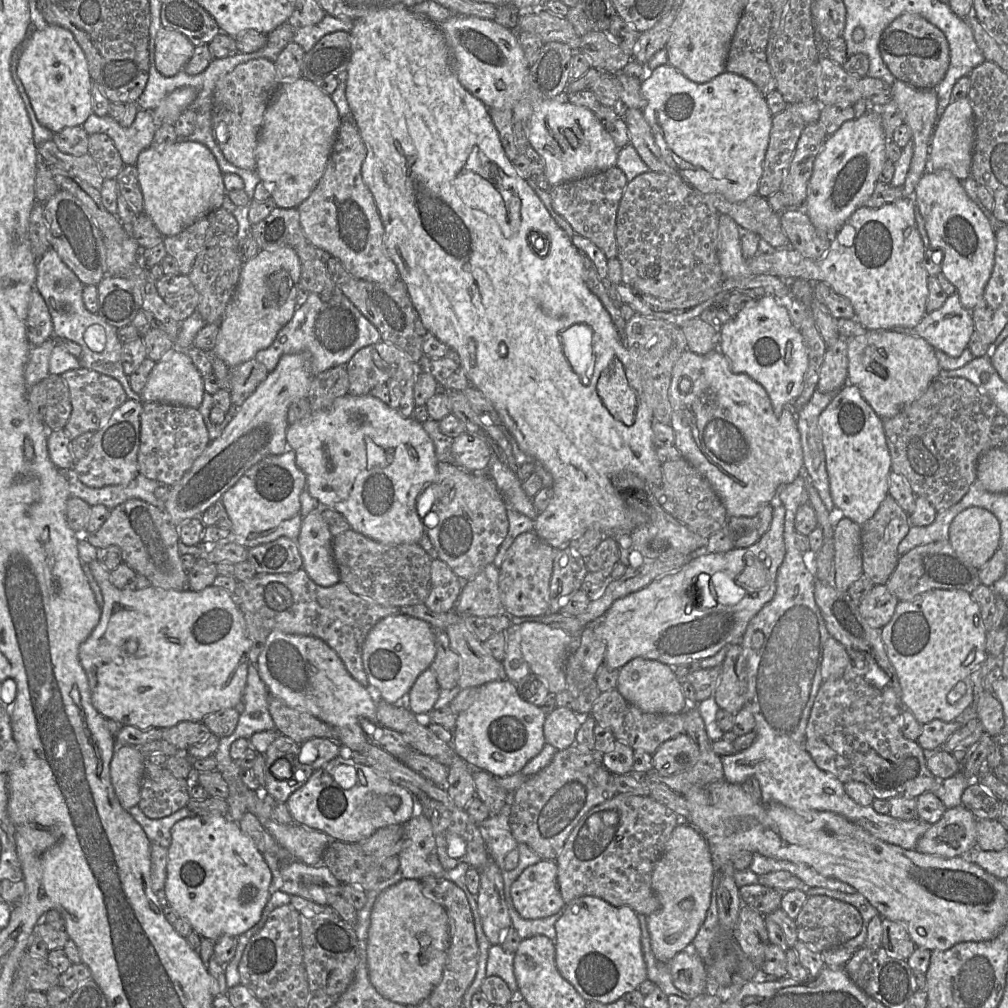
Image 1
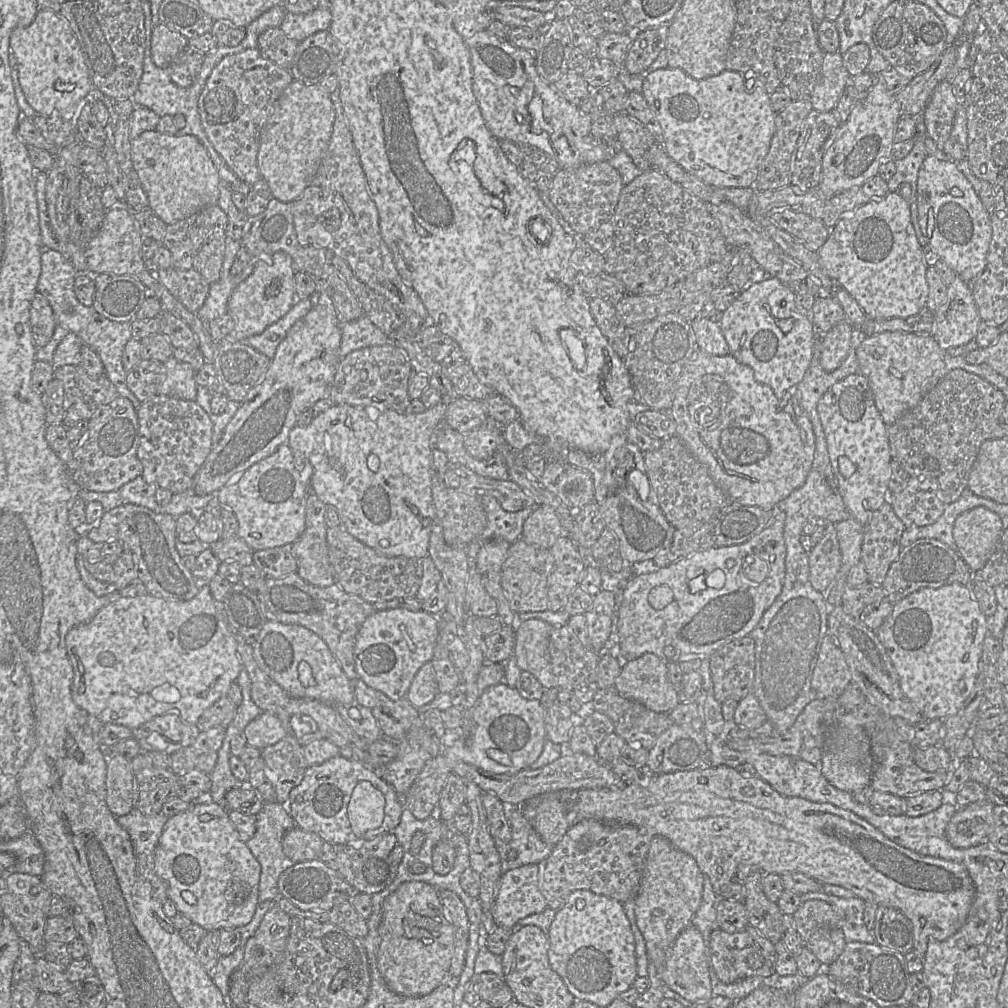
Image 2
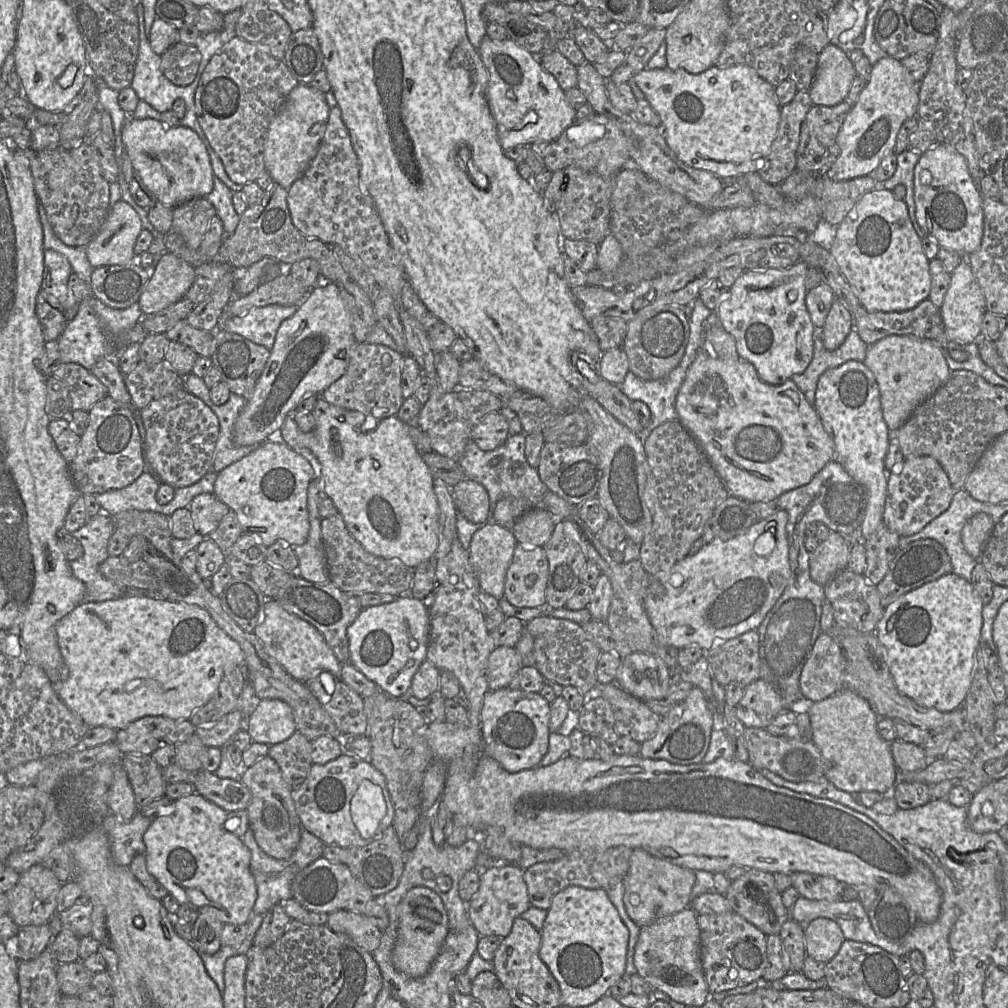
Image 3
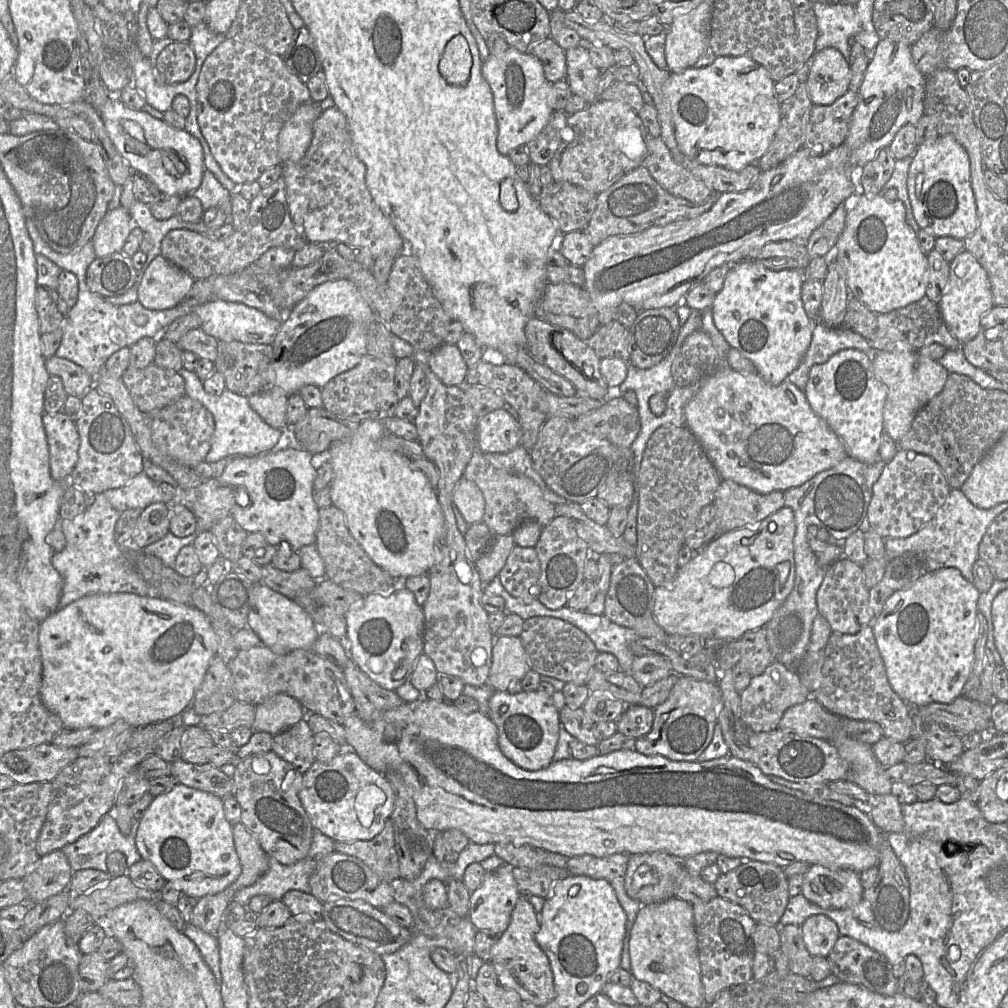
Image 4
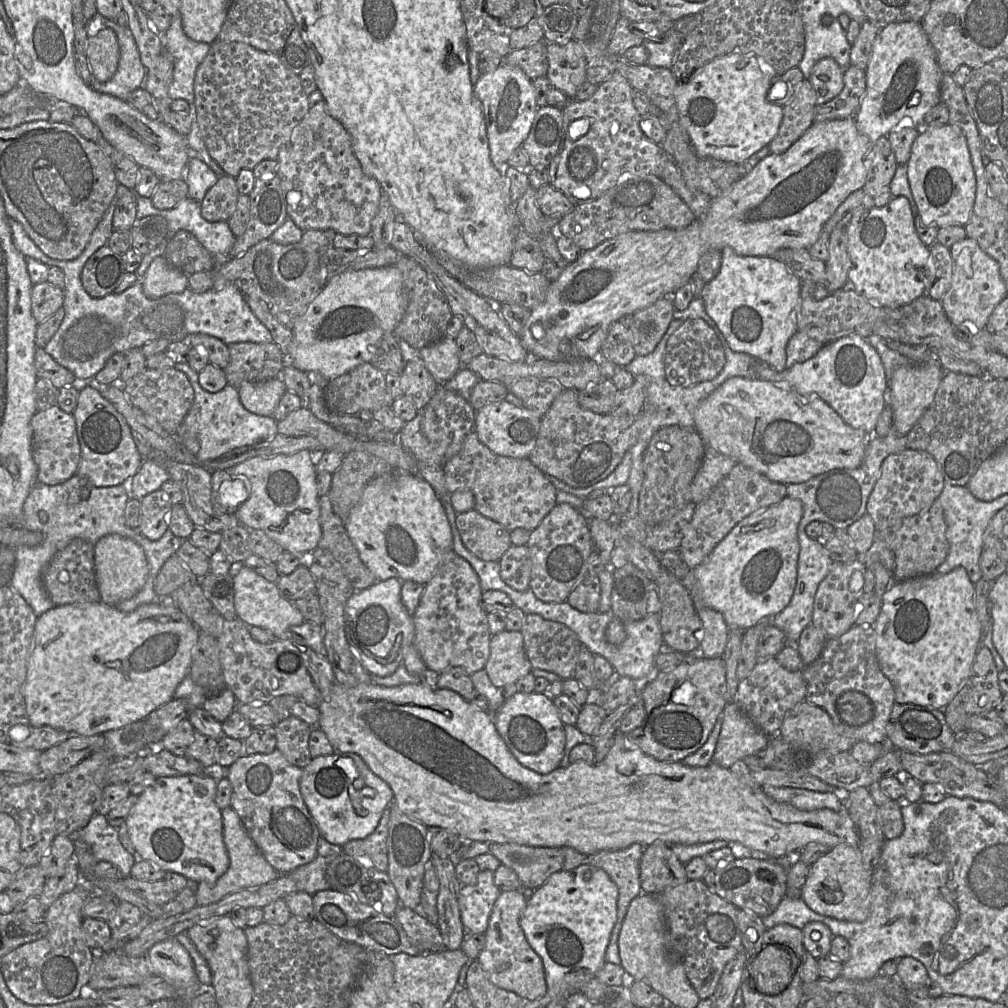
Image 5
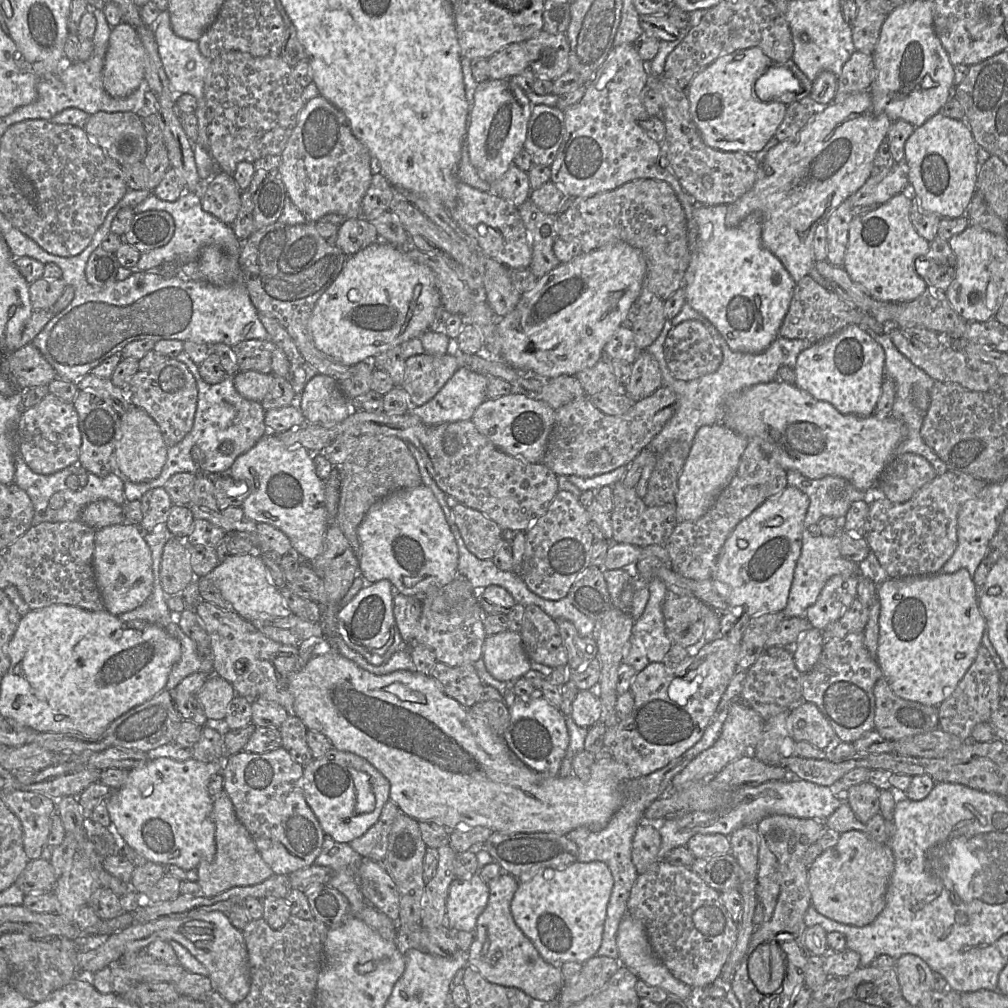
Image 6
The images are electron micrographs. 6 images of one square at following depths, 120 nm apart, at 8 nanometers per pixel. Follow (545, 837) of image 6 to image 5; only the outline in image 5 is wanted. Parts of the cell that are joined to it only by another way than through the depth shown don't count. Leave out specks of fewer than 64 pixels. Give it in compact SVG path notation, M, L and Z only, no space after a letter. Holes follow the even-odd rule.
M490 843L492 853L514 870L524 887L537 889L555 872L563 870L562 847L533 847L515 843Z

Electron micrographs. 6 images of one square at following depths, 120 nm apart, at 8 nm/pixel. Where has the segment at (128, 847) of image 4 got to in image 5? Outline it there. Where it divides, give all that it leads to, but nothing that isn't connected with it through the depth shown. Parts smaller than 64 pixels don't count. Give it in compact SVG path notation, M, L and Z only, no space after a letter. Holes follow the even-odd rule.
M96 813L78 837L89 846L98 862L111 862L124 877L130 876L131 868L139 860L122 846L118 828L110 825L104 815Z

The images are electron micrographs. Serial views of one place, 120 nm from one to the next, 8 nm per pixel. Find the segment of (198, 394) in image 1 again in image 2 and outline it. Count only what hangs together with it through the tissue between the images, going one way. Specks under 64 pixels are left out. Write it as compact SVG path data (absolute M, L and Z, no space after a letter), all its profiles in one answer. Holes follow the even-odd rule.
M170 357L165 362L165 367L166 378L158 389L158 394L196 401L196 371L189 364L174 357Z

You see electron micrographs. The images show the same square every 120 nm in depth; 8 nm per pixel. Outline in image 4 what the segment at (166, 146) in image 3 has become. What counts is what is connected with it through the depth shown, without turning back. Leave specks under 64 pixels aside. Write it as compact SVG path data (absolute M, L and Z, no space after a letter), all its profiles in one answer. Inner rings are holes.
M108 99L99 114L114 146L133 173L151 180L161 193L185 197L200 186L205 171L203 148L185 129L175 129L147 112L132 110L121 99Z

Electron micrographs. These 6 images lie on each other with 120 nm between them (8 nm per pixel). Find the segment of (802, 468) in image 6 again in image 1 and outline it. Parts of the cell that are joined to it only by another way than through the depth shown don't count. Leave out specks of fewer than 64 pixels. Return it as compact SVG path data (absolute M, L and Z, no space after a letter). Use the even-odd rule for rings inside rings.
M689 349L683 352L672 369L669 401L672 408L671 426L674 430L675 447L681 452L682 457L708 481L723 503L728 517L755 516L778 495L779 486L792 482L799 475L800 469L803 466L803 452L797 427L797 413L793 411L793 403L791 403L792 405L786 405L780 415L775 415L766 390L749 375L732 372L728 358L720 350L715 349L707 354L697 354Z

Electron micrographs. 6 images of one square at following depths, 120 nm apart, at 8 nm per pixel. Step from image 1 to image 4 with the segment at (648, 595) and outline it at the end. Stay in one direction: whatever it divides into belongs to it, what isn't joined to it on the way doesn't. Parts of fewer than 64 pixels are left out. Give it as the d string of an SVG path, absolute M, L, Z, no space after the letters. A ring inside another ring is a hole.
M783 506L760 522L746 524L718 536L678 569L672 588L655 587L653 614L666 634L699 635L703 639L733 641L744 633L765 627L791 593L795 583L794 512Z

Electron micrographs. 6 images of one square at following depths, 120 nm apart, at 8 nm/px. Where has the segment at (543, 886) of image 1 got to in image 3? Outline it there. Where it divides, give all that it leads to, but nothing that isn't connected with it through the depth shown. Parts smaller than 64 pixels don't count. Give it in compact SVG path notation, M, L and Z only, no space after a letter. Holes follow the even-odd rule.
M496 863L488 870L482 870L479 890L469 903L469 918L480 936L507 936L514 920L531 906L524 869L517 864Z

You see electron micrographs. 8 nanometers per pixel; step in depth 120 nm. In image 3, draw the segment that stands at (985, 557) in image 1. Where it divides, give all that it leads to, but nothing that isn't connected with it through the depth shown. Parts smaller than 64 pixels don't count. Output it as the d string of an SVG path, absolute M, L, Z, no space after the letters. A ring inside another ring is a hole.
M978 513L970 518L961 531L965 550L975 559L980 559L995 524L991 516Z

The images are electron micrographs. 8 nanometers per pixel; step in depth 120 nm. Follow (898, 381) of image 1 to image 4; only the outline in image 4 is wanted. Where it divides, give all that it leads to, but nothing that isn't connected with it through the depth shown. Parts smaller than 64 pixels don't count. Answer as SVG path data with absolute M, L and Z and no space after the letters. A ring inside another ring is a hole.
M893 349L875 351L871 356L875 376L887 387L887 398L883 411L883 430L898 443L908 432L917 413L944 388L949 372L938 362L922 356L915 349Z

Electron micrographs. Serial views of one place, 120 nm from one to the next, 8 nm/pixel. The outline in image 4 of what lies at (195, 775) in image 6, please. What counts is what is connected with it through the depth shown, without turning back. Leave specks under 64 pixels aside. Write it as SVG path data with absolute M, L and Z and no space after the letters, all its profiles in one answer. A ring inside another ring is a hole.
M178 783L168 793L154 797L145 814L139 820L136 847L142 859L151 862L160 875L177 890L189 897L200 899L222 892L234 883L242 872L232 827L233 825L225 817L220 797Z

